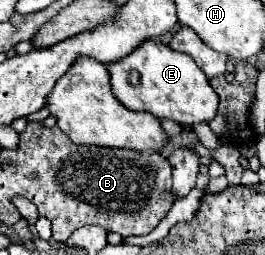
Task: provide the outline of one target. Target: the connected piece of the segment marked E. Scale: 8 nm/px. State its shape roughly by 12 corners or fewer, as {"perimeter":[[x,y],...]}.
{"perimeter":[[149,40],[109,64],[115,98],[183,126],[217,116],[191,56]]}

